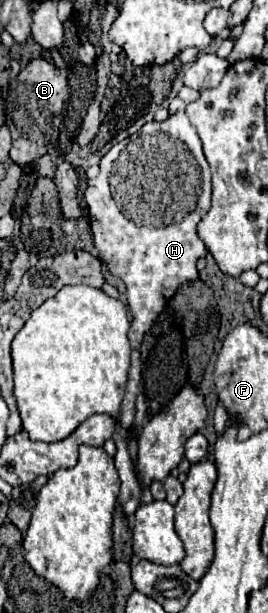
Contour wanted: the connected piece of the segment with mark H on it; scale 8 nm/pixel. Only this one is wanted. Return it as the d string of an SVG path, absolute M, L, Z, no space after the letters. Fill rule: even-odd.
M176 112L170 114L164 122L152 120L144 124L136 134L110 148L110 152L100 160L100 174L94 180L88 180L84 200L88 204L94 244L100 252L102 262L108 264L108 270L114 276L122 278L122 282L126 284L126 300L132 312L132 348L140 346L176 288L198 278L196 262L198 258L206 256L208 250L200 240L196 228L202 216L210 210L210 178L210 166L202 152L202 140L196 128L190 124L186 112Z

